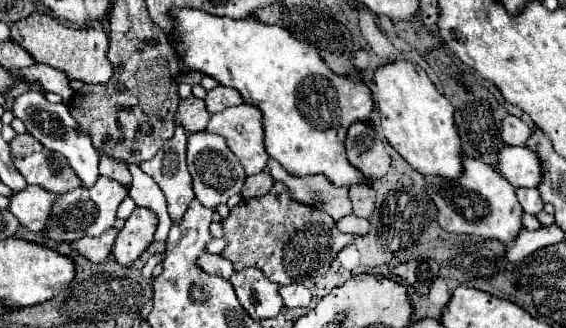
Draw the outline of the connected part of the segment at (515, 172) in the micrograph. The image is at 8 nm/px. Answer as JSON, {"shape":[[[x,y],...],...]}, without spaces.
{"shape":[[[504,146],[498,150],[498,172],[512,186],[536,188],[542,178],[542,164],[538,162],[538,156],[526,148]]]}

